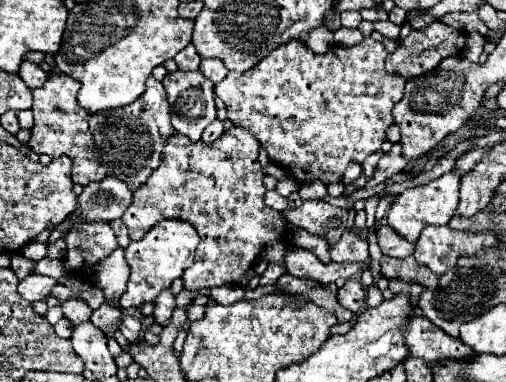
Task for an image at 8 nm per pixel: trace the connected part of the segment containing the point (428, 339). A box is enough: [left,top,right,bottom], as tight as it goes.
[405,316,475,364]

